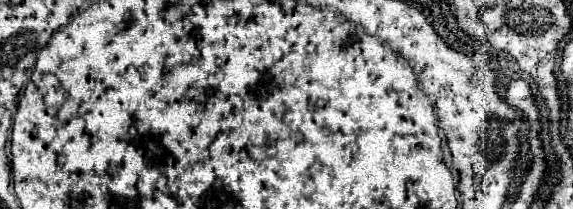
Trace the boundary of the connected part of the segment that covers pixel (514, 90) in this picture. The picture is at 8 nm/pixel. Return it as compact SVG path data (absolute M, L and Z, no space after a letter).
M512 80L504 92L504 102L526 114L528 120L538 120L538 110L532 100L532 92L524 80Z

